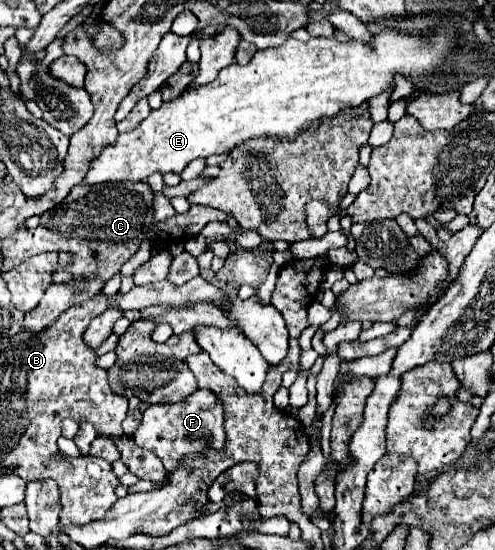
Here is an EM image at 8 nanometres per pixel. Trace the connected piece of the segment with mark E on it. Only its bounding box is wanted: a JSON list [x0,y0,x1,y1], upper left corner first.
[83,27,455,185]

